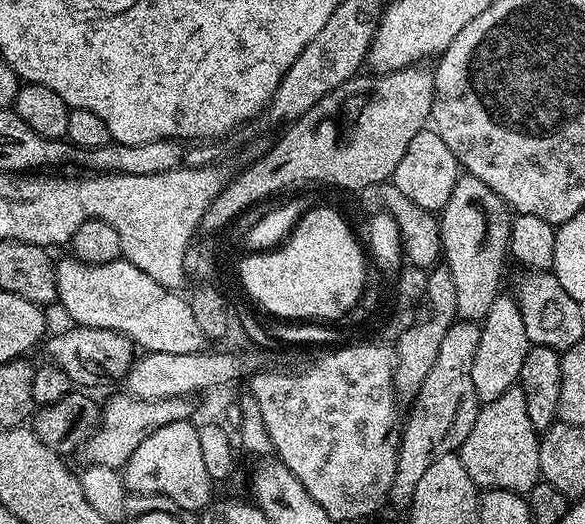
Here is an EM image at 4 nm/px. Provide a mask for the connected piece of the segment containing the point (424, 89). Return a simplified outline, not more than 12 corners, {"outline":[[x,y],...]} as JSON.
{"outline":[[433,70],[358,76],[280,131],[203,212],[300,182],[390,181],[433,113]]}

